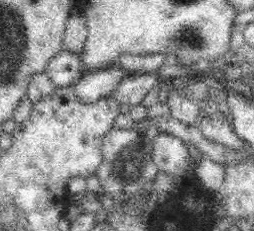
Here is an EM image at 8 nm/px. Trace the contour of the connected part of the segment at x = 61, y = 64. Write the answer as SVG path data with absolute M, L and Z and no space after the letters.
M60 51L45 68L44 73L57 88L74 86L81 78L81 58L70 51Z

